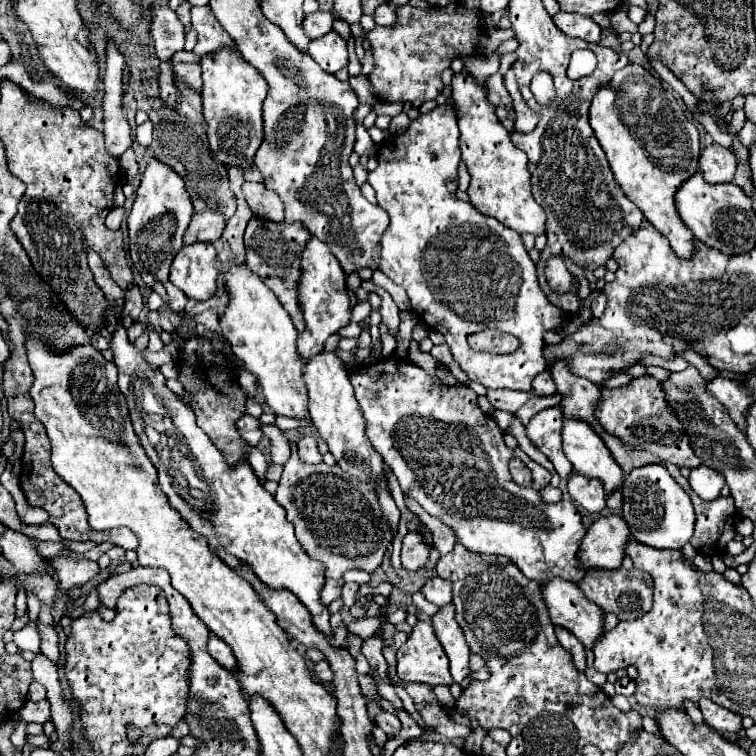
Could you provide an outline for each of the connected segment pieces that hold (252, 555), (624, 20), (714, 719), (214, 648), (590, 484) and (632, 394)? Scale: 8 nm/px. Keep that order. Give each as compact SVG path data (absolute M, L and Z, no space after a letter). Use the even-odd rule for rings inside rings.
M118 325L112 335L112 351L118 367L118 387L126 395L134 431L138 433L146 455L158 469L160 487L166 493L170 505L182 515L190 529L208 539L212 553L230 553L242 563L250 565L266 587L294 593L298 601L310 611L314 627L322 635L332 637L330 611L320 601L320 591L326 583L324 565L310 559L302 549L294 535L294 527L286 521L284 507L280 507L276 499L260 485L258 477L246 461L242 461L234 471L226 465L224 455L196 425L192 407L180 401L180 397L164 385L166 377L158 367L144 363L140 351L128 341L126 329L122 325ZM146 387L150 387L150 393L158 399L164 411L144 411ZM178 443L186 445L186 455L178 449Z
M626 5L620 7L618 11L614 11L614 13L610 15L610 21L612 21L612 29L616 29L618 33L624 33L624 31L636 33L636 31L638 31L638 25L632 23L632 21L628 19L628 15L626 15Z
M710 699L698 701L698 707L702 711L704 721L712 729L716 729L720 733L736 733L736 731L742 729L742 717L740 715L736 715L736 713L732 713L732 711L720 707L720 705L716 705L716 703L712 703Z
M214 635L208 637L208 653L210 653L222 667L226 667L226 669L230 669L230 671L236 667L236 657L232 655L230 647L228 647L222 639L218 639L218 637L214 637Z
M572 475L568 481L568 493L576 505L584 507L590 513L598 513L606 507L606 493L598 479Z
M638 377L628 387L622 389L602 389L602 401L598 405L596 417L600 425L626 445L650 451L664 461L670 461L678 467L694 469L702 461L694 455L690 447L690 437L682 429L676 413L670 409L666 395L662 393L662 383L654 377Z

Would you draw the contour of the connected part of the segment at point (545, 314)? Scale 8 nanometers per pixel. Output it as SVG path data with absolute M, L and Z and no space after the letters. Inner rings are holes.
M440 105L440 107L432 109L432 111L426 113L426 115L420 115L416 121L410 123L410 127L408 127L404 133L388 135L388 137L382 141L380 151L378 151L378 167L376 167L372 173L368 173L368 183L370 183L372 189L376 191L376 201L378 201L378 205L380 205L380 207L388 213L388 217L390 217L390 225L388 225L388 229L386 229L384 237L382 237L382 259L380 259L382 267L380 267L380 271L382 271L386 277L390 277L396 285L402 285L402 287L406 289L410 301L412 301L414 313L416 313L420 319L424 319L426 325L430 325L430 329L440 331L440 333L446 337L446 343L448 343L448 347L450 347L450 351L452 351L454 361L460 365L462 371L468 373L470 381L482 383L484 387L490 387L490 389L530 391L532 379L534 379L538 373L542 373L544 369L548 369L548 363L546 363L546 357L544 357L544 341L542 341L544 333L550 331L550 329L560 329L562 333L572 335L572 333L578 331L586 321L592 319L592 313L590 313L590 309L580 309L578 315L576 315L574 319L564 317L564 315L560 313L560 309L556 309L556 307L546 299L546 295L542 293L542 289L540 289L540 285L538 285L538 277L536 277L536 267L534 267L532 259L528 257L528 253L526 253L526 249L524 249L524 245L522 245L522 237L520 237L516 231L508 229L506 225L502 225L500 221L496 221L494 217L486 217L486 215L478 213L468 201L456 199L456 189L458 189L458 163L460 163L460 159L462 159L462 157L460 157L458 117L456 117L456 109L454 109L452 105ZM482 329L500 329L500 331L506 331L506 333L516 335L518 341L520 341L518 351L511 355L503 355L503 357L500 357L503 361L488 361L488 355L484 357L486 361L482 361L482 353L474 353L474 351L470 349L468 341L466 341L466 337L468 337L470 333L482 331Z

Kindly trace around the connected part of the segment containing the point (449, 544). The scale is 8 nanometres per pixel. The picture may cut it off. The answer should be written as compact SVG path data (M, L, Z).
M404 494L404 501L406 501L406 507L408 507L408 509L420 519L420 523L432 533L432 545L440 551L440 555L446 555L446 553L454 547L454 543L456 543L456 533L454 533L448 525L444 525L442 521L430 517L416 501L410 499L410 496Z

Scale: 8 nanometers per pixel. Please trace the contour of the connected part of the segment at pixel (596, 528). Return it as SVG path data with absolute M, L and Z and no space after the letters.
M620 515L600 517L588 527L578 559L584 567L618 569L622 565L626 543L630 539L630 529Z

